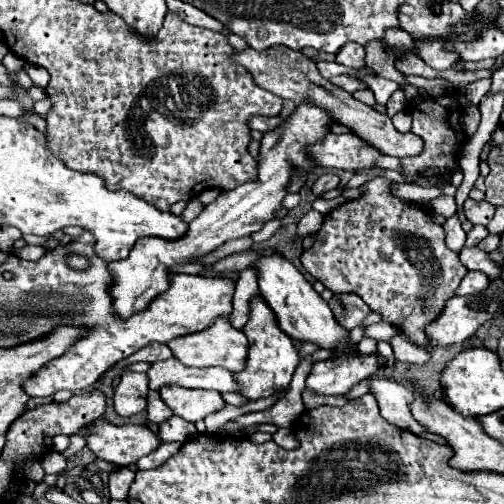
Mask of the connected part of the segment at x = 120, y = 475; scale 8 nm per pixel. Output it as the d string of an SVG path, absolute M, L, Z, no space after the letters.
M116 468L110 472L108 480L108 490L112 500L128 500L128 488L134 480L134 472L130 468Z

